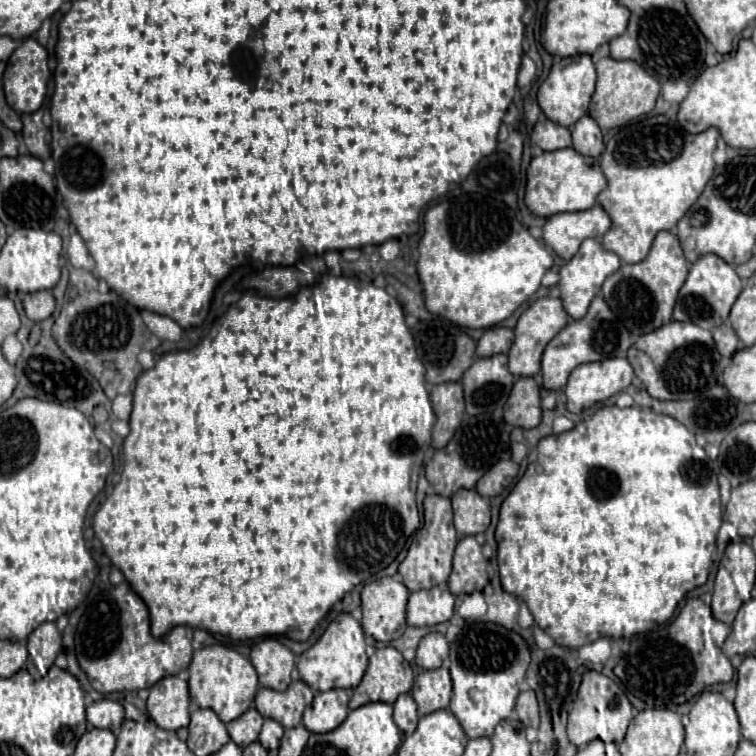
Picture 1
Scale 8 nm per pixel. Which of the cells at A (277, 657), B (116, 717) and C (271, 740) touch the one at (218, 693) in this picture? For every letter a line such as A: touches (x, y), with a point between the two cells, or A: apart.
A: touches (254, 669)
B: apart
C: apart

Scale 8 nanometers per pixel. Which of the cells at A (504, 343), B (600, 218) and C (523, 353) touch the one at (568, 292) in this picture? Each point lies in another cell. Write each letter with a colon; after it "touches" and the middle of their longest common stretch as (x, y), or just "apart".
A: apart
B: touches (580, 246)
C: touches (562, 306)

